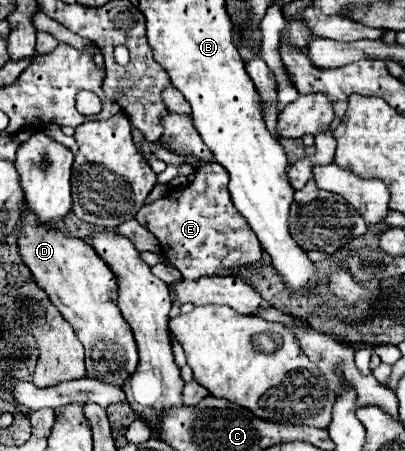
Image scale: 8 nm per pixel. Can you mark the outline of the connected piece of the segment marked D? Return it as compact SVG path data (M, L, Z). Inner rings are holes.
M26 204L22 206L18 248L22 262L30 268L36 284L50 296L50 302L54 302L78 334L86 350L86 376L122 386L138 364L138 350L132 330L116 304L118 282L108 264L84 240L68 236L50 224L40 224Z

